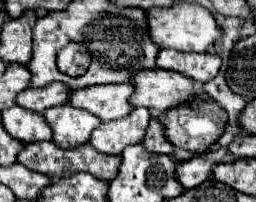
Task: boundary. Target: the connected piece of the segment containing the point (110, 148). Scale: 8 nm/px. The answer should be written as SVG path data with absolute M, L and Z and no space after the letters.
M134 108L126 118L102 122L90 136L90 144L104 154L120 154L126 146L142 142L150 120L146 108Z

